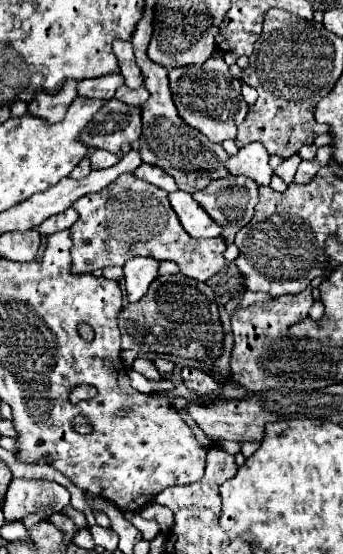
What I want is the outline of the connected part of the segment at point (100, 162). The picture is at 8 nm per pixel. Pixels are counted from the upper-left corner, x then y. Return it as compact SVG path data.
M95 149L89 159L91 159L91 169L107 169L119 161L119 157L115 153L109 153L103 149Z

